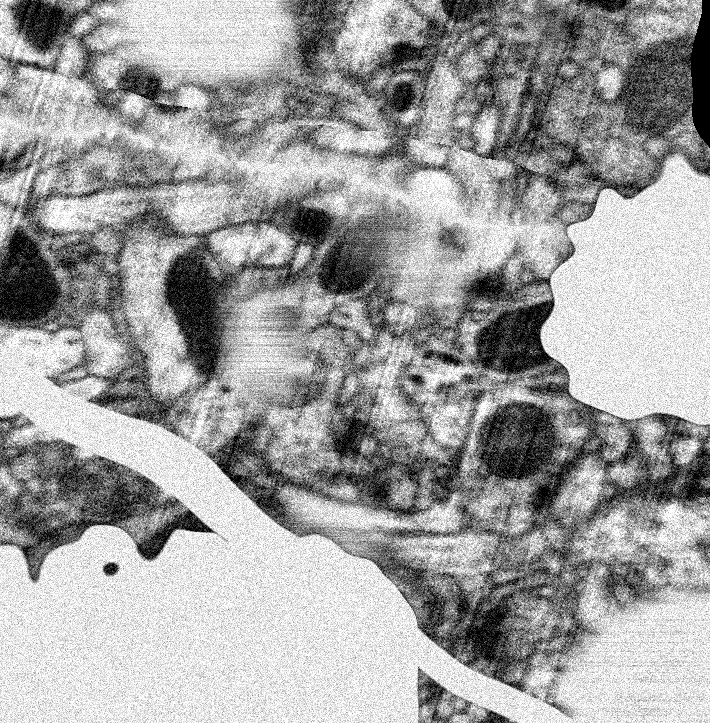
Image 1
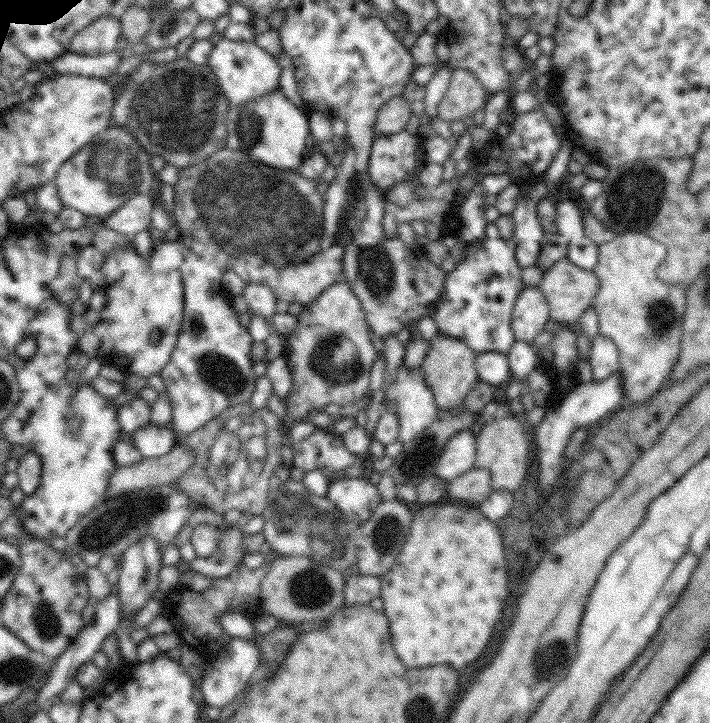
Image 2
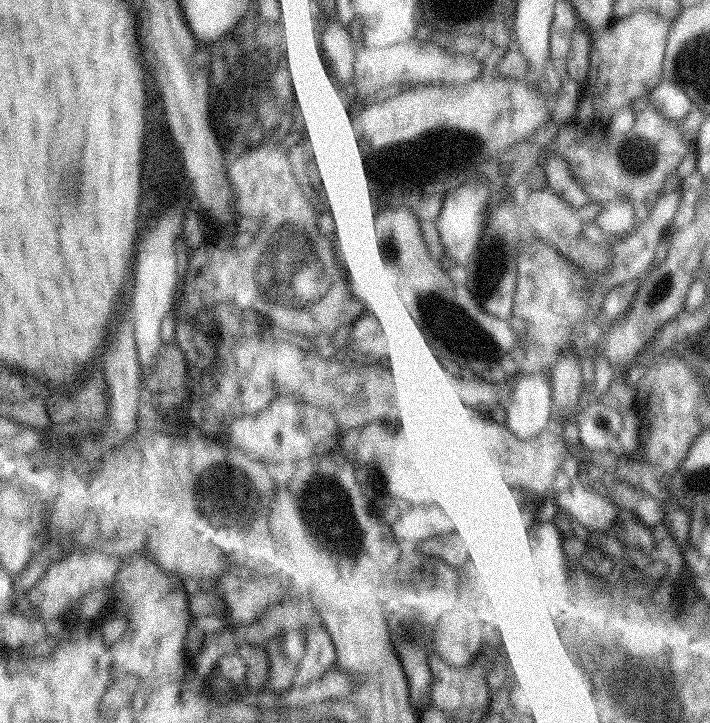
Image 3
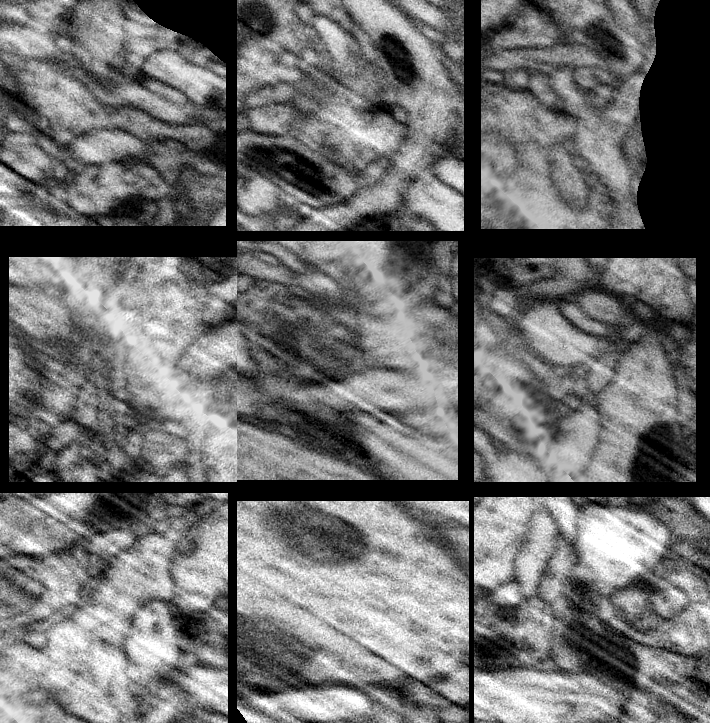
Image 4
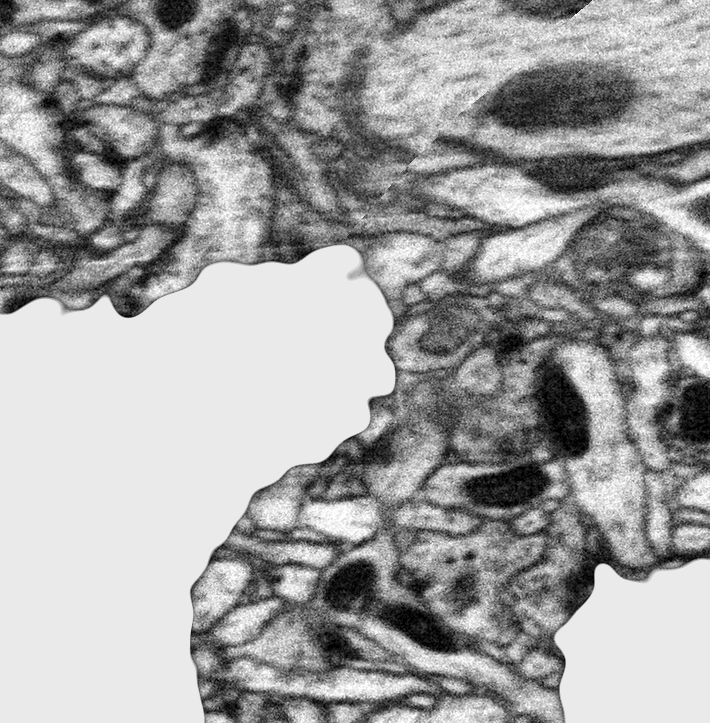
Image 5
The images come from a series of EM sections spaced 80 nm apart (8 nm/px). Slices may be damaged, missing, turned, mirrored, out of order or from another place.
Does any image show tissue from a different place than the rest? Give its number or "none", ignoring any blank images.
2

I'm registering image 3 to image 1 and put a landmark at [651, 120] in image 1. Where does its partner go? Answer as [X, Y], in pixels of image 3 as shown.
[604, 675]

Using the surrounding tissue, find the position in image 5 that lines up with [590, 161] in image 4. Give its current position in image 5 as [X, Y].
[5, 200]

